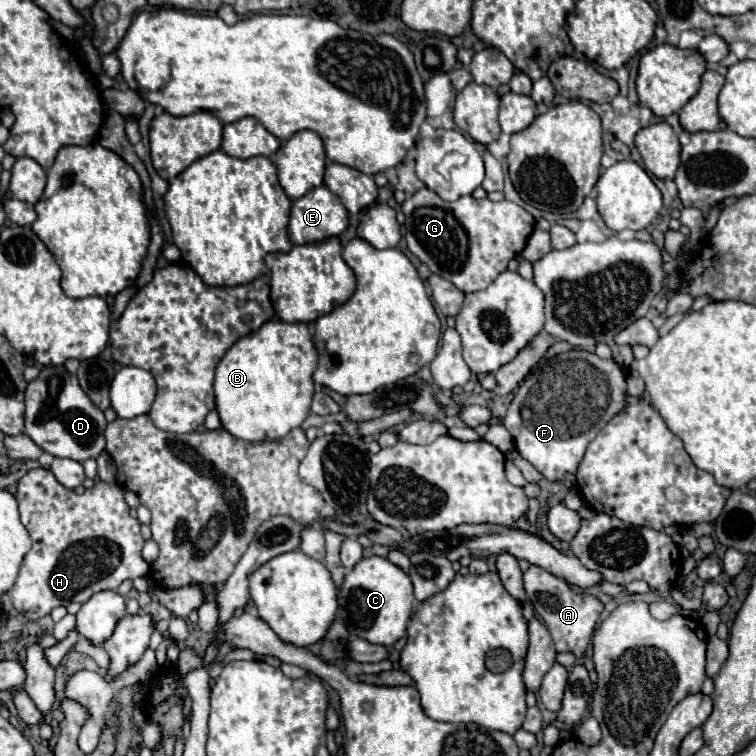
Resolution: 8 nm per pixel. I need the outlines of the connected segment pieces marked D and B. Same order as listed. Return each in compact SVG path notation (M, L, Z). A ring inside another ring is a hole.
M43 367L39 377L31 381L25 389L25 435L31 437L43 451L51 453L53 457L67 457L75 459L79 463L87 459L97 459L105 449L105 417L99 407L85 395L85 391L79 387L79 381L75 375L69 375L65 367Z
M271 319L257 331L241 337L219 361L215 371L215 409L221 417L221 425L237 439L243 441L267 441L285 437L291 429L301 427L311 411L313 399L313 371L317 367L317 351L313 347L309 329L305 323L285 323Z

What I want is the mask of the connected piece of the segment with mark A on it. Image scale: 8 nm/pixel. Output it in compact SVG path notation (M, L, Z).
M531 565L525 571L525 591L527 591L527 597L531 599L537 615L545 621L545 625L553 637L557 653L571 653L571 655L575 655L575 659L585 657L585 649L591 643L591 635L593 635L599 615L603 611L603 603L589 593L573 591L567 581L563 581L535 565Z

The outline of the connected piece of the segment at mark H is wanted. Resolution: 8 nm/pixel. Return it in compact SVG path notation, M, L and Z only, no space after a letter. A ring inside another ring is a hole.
M31 469L25 473L17 487L17 503L21 513L21 523L33 539L33 549L23 559L19 577L13 585L11 601L17 611L29 619L41 619L59 605L69 605L73 601L85 603L91 595L111 589L115 591L125 579L143 577L149 571L149 565L141 557L143 537L139 531L139 521L129 515L129 505L123 499L123 489L119 485L107 485L103 481L95 483L85 493L77 495L71 489L65 489L51 471Z

